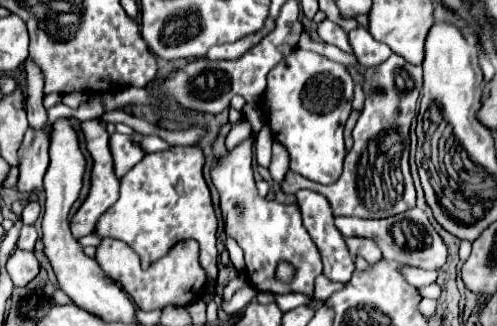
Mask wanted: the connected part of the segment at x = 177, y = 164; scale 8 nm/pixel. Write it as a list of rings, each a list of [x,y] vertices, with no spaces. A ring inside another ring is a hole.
[[[199,144],[191,146],[171,146],[169,150],[145,154],[145,158],[135,164],[121,178],[119,200],[99,218],[99,228],[95,230],[103,238],[117,238],[127,242],[143,260],[143,264],[155,262],[165,256],[177,242],[193,238],[201,246],[199,264],[205,270],[207,284],[203,296],[209,294],[217,282],[217,216],[211,204],[211,192],[203,178],[205,154]]]

